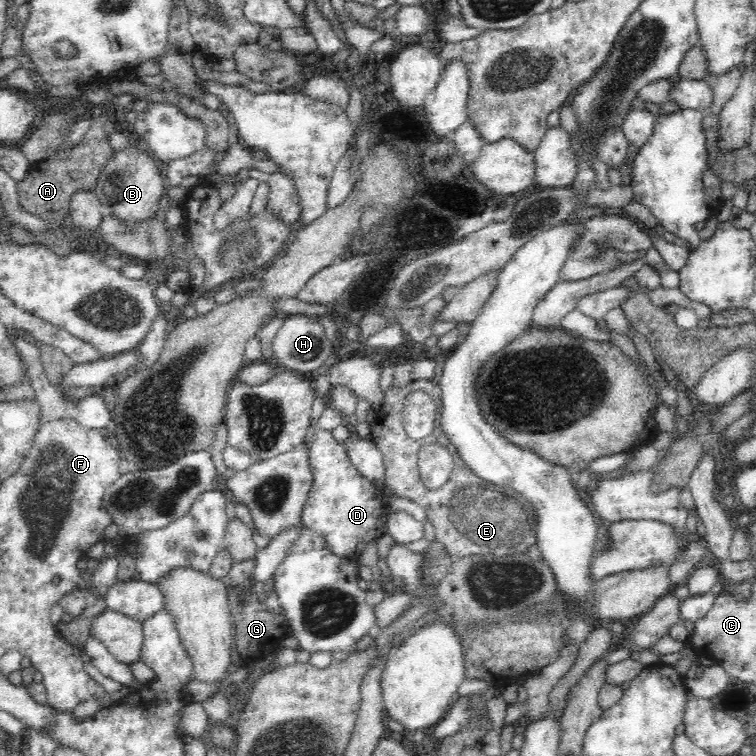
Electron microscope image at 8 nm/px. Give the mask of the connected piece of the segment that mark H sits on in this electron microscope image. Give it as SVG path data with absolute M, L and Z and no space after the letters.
M284 315L284 320L284 325L278 330L272 342L273 356L276 358L278 366L281 365L286 370L302 375L308 375L323 366L334 353L334 348L326 337L322 324L307 315Z

